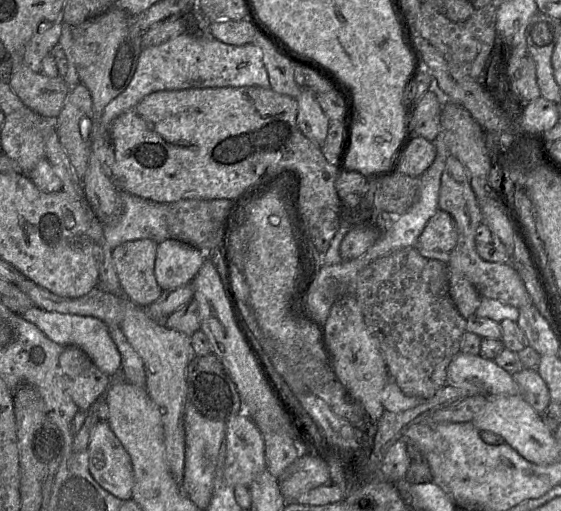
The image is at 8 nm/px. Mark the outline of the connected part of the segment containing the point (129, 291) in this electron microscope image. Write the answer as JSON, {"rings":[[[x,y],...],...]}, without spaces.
{"rings":[[[151,239],[129,241],[112,249],[122,296],[146,308],[161,295],[154,266],[158,243]]]}

